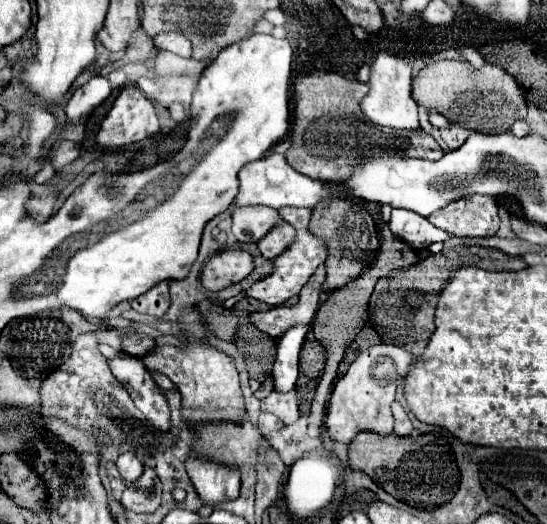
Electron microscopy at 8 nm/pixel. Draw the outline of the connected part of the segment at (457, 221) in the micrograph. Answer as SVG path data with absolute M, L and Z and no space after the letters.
M474 194L456 200L428 216L440 230L460 238L490 238L498 230L498 208L490 196Z

